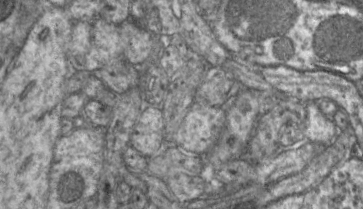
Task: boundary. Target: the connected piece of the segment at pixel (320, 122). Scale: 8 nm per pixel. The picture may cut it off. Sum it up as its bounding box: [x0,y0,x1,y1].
[303,101,340,146]

